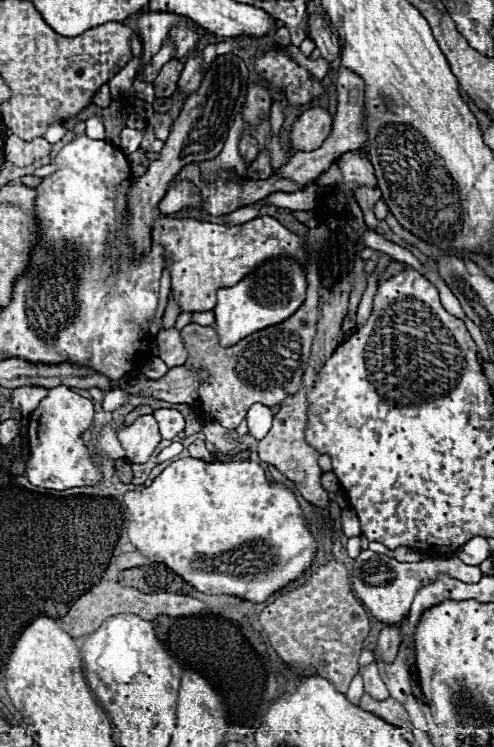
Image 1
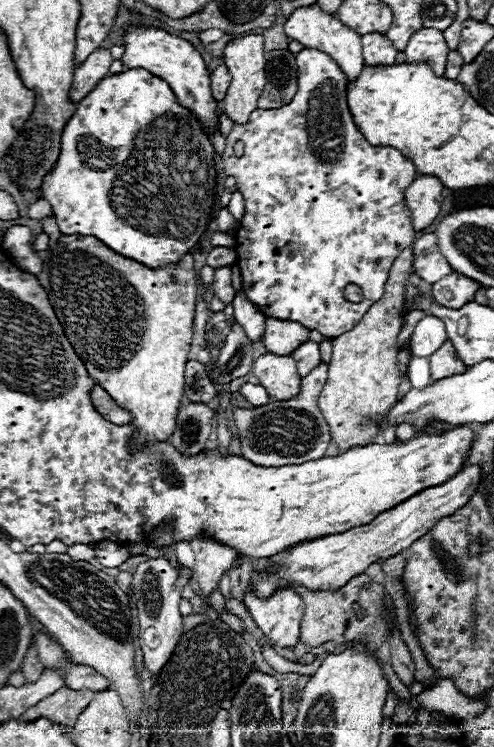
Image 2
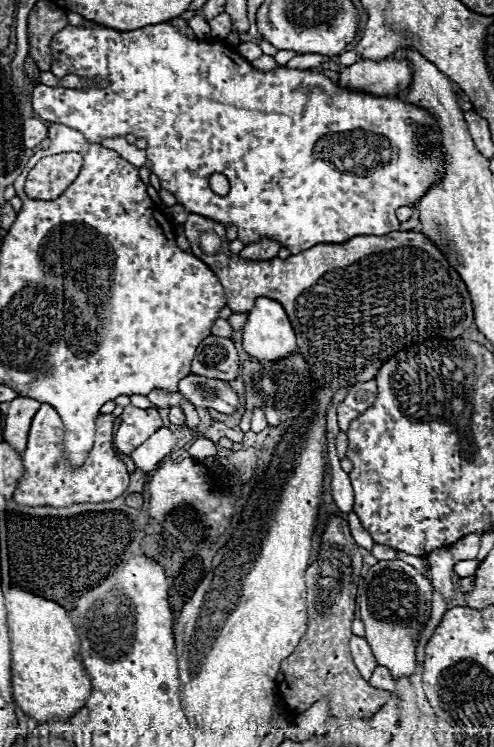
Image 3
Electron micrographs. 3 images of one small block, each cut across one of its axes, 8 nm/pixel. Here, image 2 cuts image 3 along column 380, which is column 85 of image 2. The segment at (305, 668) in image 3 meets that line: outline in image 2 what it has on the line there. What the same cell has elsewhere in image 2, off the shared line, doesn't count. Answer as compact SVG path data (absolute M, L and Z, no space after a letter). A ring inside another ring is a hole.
M60 688L48 698L40 700L32 708L28 708L18 720L20 722L34 722L34 720L50 720L56 726L62 728L74 728L80 712L88 702L94 698L92 690L70 690L70 688Z

